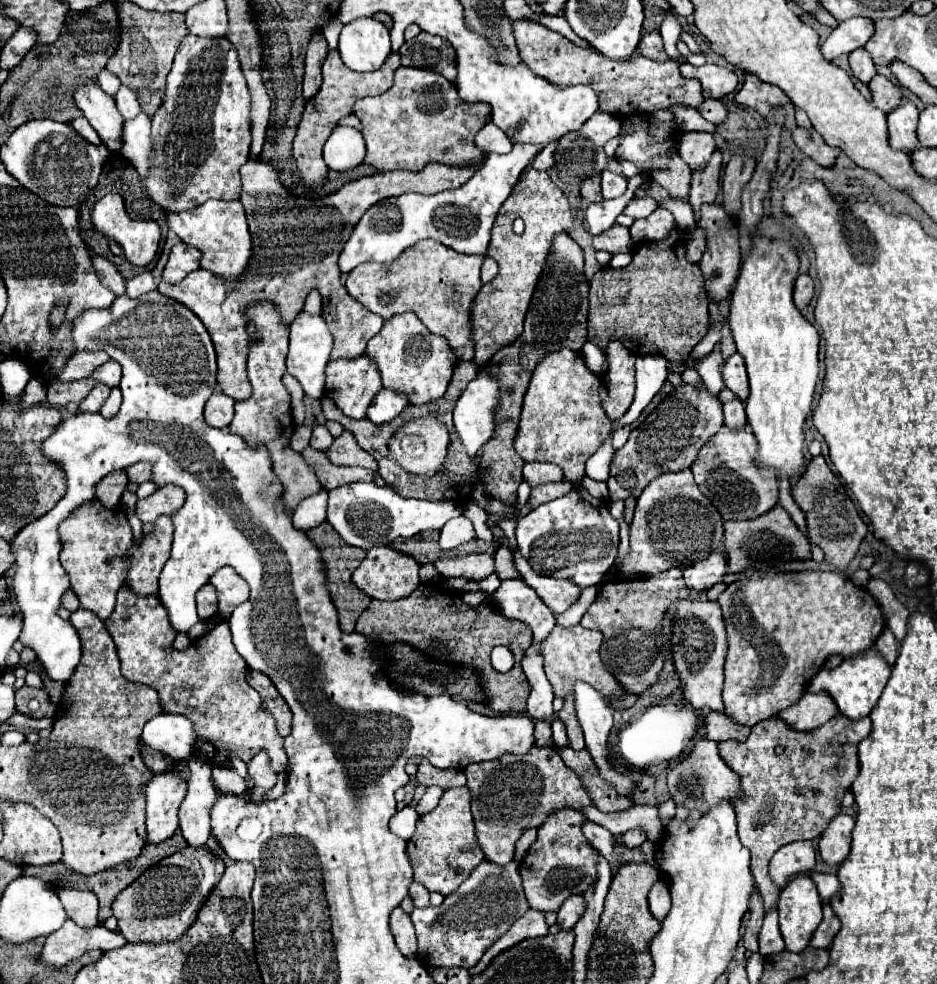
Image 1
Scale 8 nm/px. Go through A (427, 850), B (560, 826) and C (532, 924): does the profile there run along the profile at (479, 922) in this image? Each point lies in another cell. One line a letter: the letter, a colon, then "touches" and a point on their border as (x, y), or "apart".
A: touches (465, 879)
B: touches (522, 886)
C: touches (505, 933)

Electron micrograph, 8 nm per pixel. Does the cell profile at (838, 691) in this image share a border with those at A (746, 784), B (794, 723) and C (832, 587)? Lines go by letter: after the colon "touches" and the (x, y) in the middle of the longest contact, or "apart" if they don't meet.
A: touches (851, 720)
B: touches (828, 695)
C: touches (860, 654)

